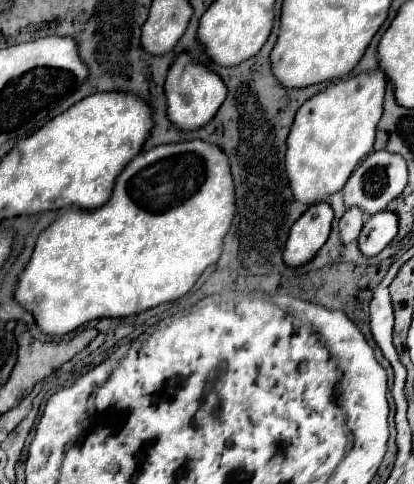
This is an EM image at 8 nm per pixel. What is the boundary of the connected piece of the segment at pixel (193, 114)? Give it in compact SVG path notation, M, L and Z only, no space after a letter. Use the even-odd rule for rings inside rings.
M180 54L174 58L166 78L166 104L168 104L166 114L176 130L188 132L206 126L206 122L210 122L210 118L214 118L214 114L218 112L218 106L222 106L224 98L226 86L218 74L210 72L206 66L194 64L188 54Z

